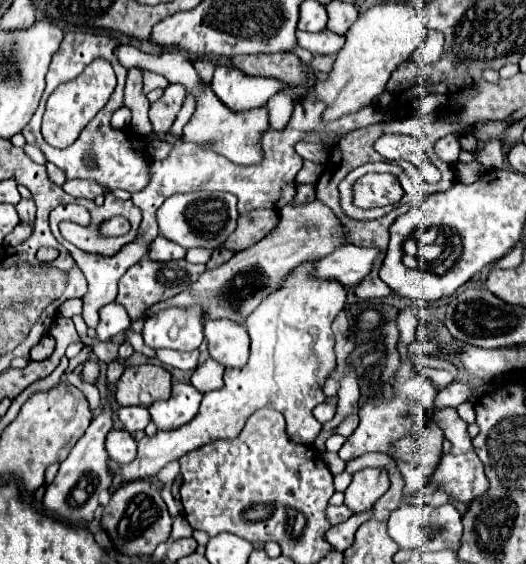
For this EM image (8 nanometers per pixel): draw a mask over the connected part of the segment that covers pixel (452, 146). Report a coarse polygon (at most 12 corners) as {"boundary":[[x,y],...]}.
{"boundary":[[456,134],[434,144],[436,156],[446,164],[456,164],[460,144]]}

